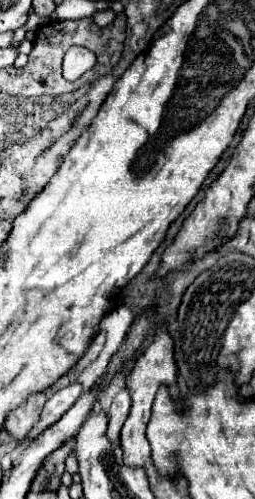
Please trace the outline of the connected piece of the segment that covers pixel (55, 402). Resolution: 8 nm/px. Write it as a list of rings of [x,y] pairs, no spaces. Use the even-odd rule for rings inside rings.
[[[75,382],[75,384],[69,384],[67,388],[63,390],[57,390],[45,404],[43,408],[43,418],[39,420],[39,426],[35,426],[35,430],[31,430],[31,434],[27,438],[35,438],[39,432],[43,432],[45,428],[49,428],[53,422],[57,422],[79,398],[81,394],[81,384]]]

